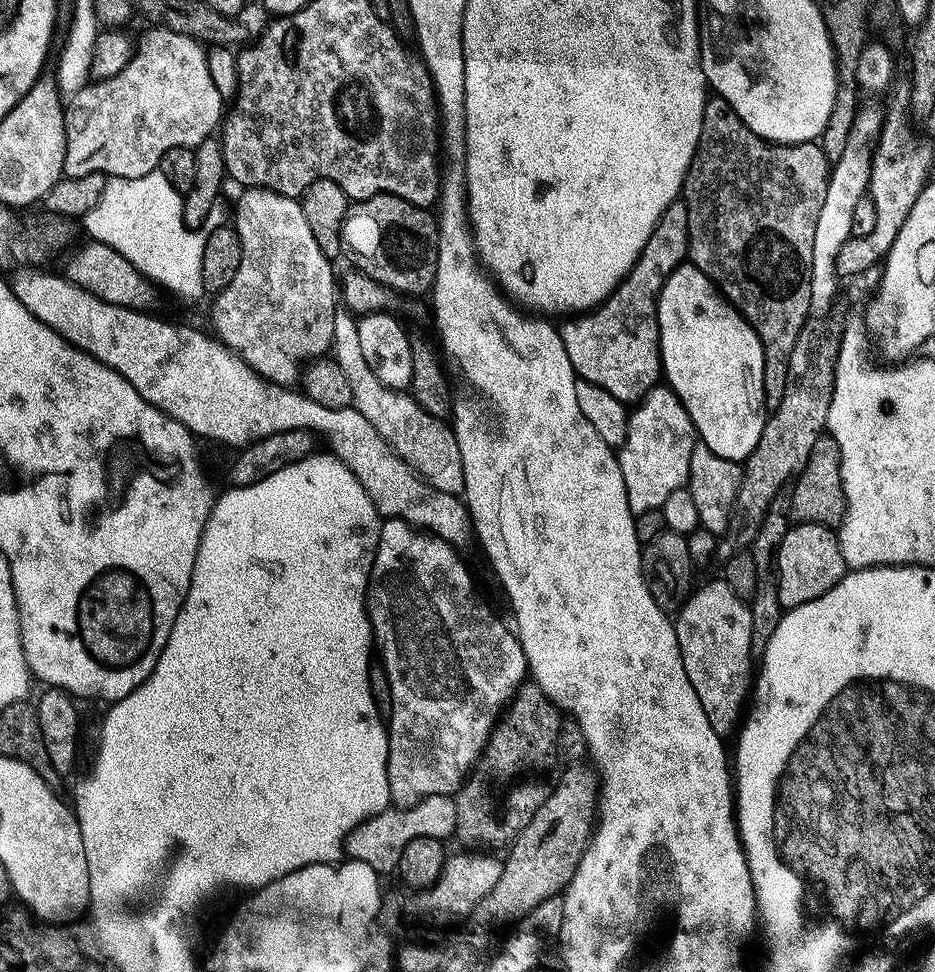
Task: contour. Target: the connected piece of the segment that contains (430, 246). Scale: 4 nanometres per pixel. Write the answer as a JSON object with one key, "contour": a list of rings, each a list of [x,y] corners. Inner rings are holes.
{"contour":[[[383,194],[355,201],[345,214],[340,230],[343,247],[352,251],[356,263],[353,265],[359,271],[397,294],[409,292],[412,298],[419,297],[416,296],[419,292],[427,293],[436,281],[437,235],[438,220],[429,209]]]}

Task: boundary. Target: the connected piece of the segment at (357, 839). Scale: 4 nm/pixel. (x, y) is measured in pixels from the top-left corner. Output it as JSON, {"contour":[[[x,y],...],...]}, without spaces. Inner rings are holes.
{"contour":[[[434,794],[433,796],[427,796],[426,798],[422,798],[418,802],[414,802],[408,808],[401,808],[399,806],[389,806],[384,809],[384,811],[379,812],[378,814],[374,814],[369,818],[366,822],[362,822],[359,826],[356,827],[354,831],[348,836],[348,839],[344,842],[344,850],[348,860],[357,860],[358,862],[362,862],[366,866],[370,866],[374,871],[378,874],[385,874],[384,872],[392,872],[395,873],[397,869],[400,867],[400,859],[402,858],[402,850],[406,850],[406,846],[410,846],[410,842],[414,842],[414,838],[434,838],[435,840],[444,842],[447,841],[447,836],[450,837],[456,831],[456,802],[452,796],[443,796],[442,794]]]}

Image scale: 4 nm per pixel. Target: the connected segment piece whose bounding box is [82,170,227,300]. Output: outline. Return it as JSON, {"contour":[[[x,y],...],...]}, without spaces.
{"contour":[[[157,170],[142,178],[113,176],[102,190],[98,206],[83,216],[82,228],[91,239],[118,250],[118,254],[129,260],[153,285],[161,289],[164,287],[184,300],[196,300],[205,295],[202,286],[202,252],[210,234],[227,221],[224,206],[223,201],[217,201],[203,227],[188,228],[184,221],[181,193],[176,192],[170,182],[166,182],[161,172]]]}

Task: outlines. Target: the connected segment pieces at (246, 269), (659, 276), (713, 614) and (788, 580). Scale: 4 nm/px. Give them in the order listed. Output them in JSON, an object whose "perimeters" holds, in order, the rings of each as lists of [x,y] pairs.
{"perimeters":[[[[250,188],[242,192],[234,208],[234,227],[242,242],[242,262],[238,274],[234,274],[234,282],[215,297],[211,331],[215,339],[247,362],[268,383],[295,385],[295,380],[297,383],[301,379],[302,366],[321,359],[332,347],[334,316],[338,309],[338,276],[332,273],[333,261],[318,248],[299,199],[265,188]]],[[[677,198],[658,218],[635,266],[624,275],[620,285],[597,308],[573,315],[559,325],[566,358],[570,358],[570,366],[579,379],[602,386],[606,394],[614,394],[625,406],[635,405],[651,388],[657,387],[662,369],[656,297],[666,278],[687,260],[688,211],[683,199]]],[[[716,578],[698,588],[680,605],[674,616],[678,650],[682,654],[682,666],[686,670],[686,678],[690,678],[690,686],[694,686],[694,694],[698,694],[698,702],[702,702],[702,710],[706,710],[706,718],[710,718],[710,726],[714,726],[714,730],[721,738],[728,738],[728,735],[731,737],[741,723],[742,709],[749,699],[750,689],[754,684],[751,610],[745,601],[738,598],[738,594],[734,594],[734,590],[730,590],[730,586],[723,578]]],[[[793,523],[776,550],[778,602],[784,610],[822,598],[846,574],[837,533],[826,526]]]]}

